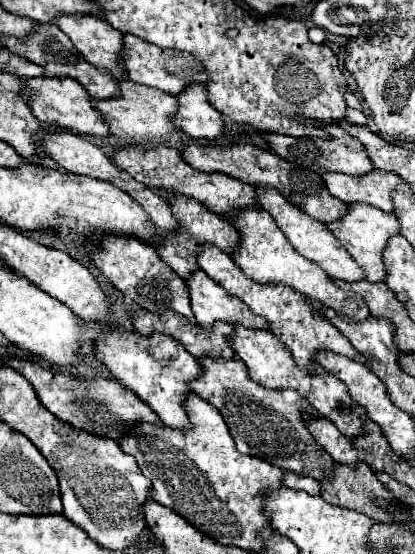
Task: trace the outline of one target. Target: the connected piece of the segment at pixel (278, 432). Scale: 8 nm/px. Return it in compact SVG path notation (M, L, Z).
M203 359L199 363L203 365L203 375L191 381L191 389L219 409L241 453L259 457L301 477L311 477L317 481L335 477L335 461L309 433L305 421L305 415L321 419L321 413L315 413L315 409L311 409L311 405L307 405L295 389L267 389L251 381L247 367L239 359Z

